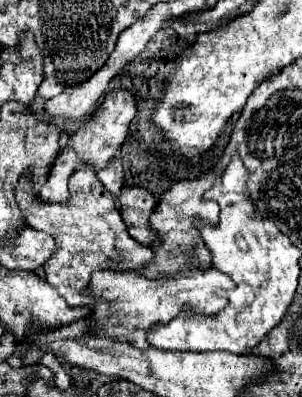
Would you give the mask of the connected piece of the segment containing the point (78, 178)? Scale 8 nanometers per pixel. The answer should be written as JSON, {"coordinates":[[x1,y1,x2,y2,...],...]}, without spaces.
{"coordinates":[[78,168,72,174,68,188,68,204,44,204,32,184,28,184,28,180,20,180,20,184,16,184,16,202,20,204,20,212,28,226,42,230,56,240,56,252,52,260,44,264,46,282,50,282,70,306,88,306,92,304,92,298,82,296,80,290,88,286,94,270,138,270,151,262,154,254,151,248,142,246,128,234,114,200,96,180,94,168]]}

